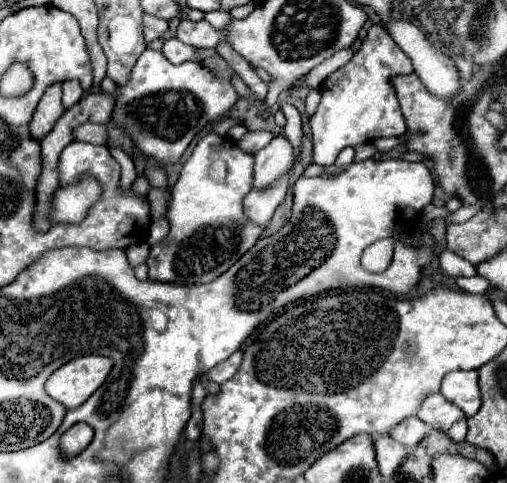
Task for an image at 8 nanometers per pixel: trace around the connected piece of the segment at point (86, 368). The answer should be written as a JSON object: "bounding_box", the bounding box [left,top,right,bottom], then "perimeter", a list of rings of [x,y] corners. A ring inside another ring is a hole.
{"bounding_box":[45,356,113,410],"perimeter":[[[81,356],[55,370],[45,382],[45,390],[67,410],[73,410],[105,382],[109,370],[113,370],[113,360],[107,356]]]}

